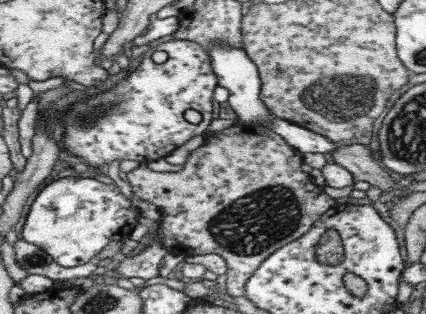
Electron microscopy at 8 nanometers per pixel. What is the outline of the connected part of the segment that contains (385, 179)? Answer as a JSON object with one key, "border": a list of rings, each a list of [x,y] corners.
{"border":[[[337,145],[336,150],[332,150],[330,155],[336,164],[350,172],[354,181],[367,182],[382,192],[396,188],[394,179],[379,166],[378,162],[374,161],[371,151],[366,145]]]}

